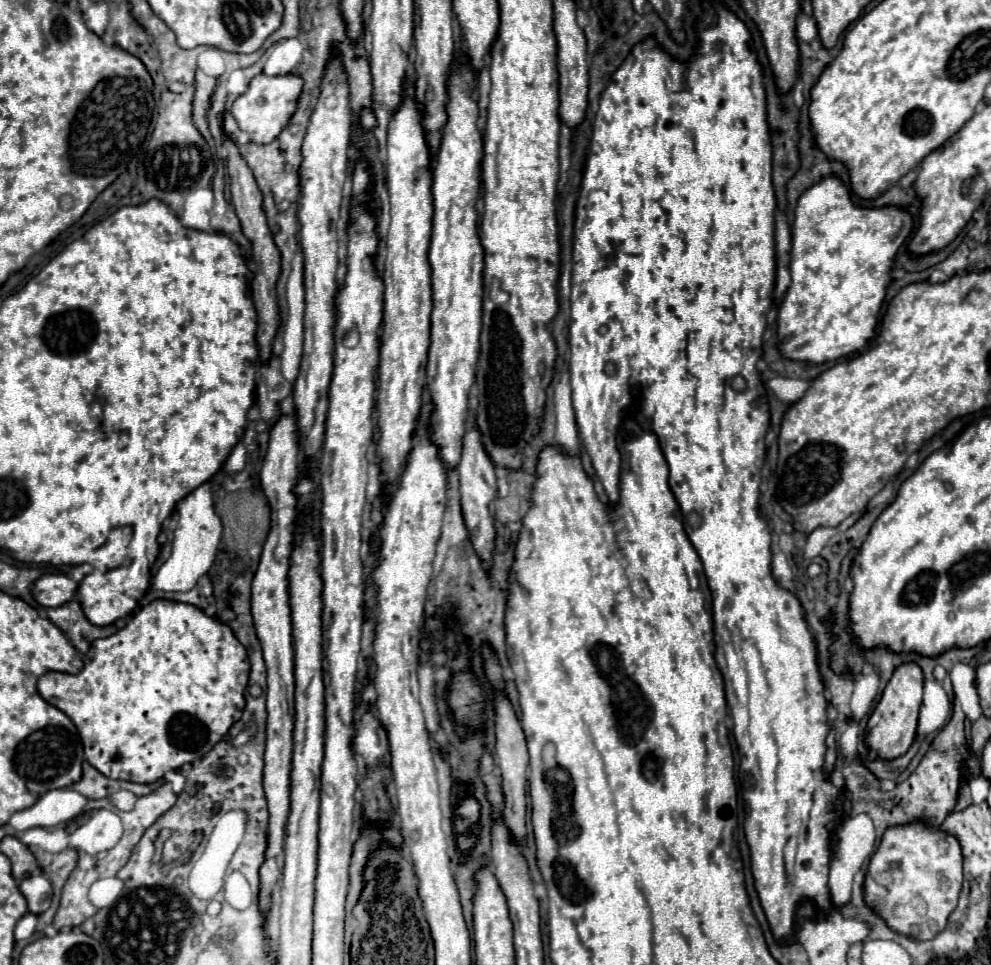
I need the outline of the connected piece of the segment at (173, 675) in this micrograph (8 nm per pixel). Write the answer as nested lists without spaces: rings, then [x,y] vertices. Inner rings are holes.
[[[154,599],[152,603],[140,607],[124,629],[116,631],[114,635],[110,635],[106,639],[96,639],[96,643],[92,643],[90,651],[84,655],[84,667],[80,673],[76,673],[76,675],[60,673],[60,671],[44,673],[38,679],[38,693],[74,721],[76,729],[80,731],[86,761],[92,763],[102,775],[108,775],[110,779],[132,781],[132,783],[154,783],[160,777],[164,777],[164,773],[174,771],[174,769],[182,767],[184,763],[192,763],[192,761],[198,761],[200,757],[204,757],[224,737],[224,731],[228,731],[228,727],[232,727],[232,723],[236,723],[236,719],[240,719],[242,709],[244,709],[244,687],[248,685],[248,671],[250,671],[250,667],[248,667],[246,649],[240,645],[240,641],[234,637],[234,633],[228,631],[228,627],[224,627],[224,623],[220,623],[214,617],[204,615],[204,611],[200,611],[198,607],[192,607],[188,603]]]

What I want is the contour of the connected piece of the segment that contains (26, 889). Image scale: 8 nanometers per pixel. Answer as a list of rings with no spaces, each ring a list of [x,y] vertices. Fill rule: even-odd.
[[[36,875],[36,877],[28,877],[20,883],[20,891],[28,901],[28,911],[34,915],[44,913],[50,907],[50,899],[52,899],[52,885],[48,883],[48,879],[44,879],[44,875]]]

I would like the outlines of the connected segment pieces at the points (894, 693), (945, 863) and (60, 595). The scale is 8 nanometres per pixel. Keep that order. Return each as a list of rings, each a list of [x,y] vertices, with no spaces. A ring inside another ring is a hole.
[[[904,663],[900,665],[888,685],[884,687],[884,693],[874,707],[868,725],[866,725],[866,745],[876,751],[880,759],[896,759],[908,751],[908,747],[914,743],[916,737],[916,723],[918,723],[918,709],[922,703],[922,669],[916,663]]]
[[[914,819],[904,825],[892,825],[884,831],[884,837],[870,859],[866,879],[864,879],[864,903],[874,909],[884,923],[910,939],[928,941],[942,933],[948,925],[948,917],[958,905],[958,895],[962,891],[962,851],[954,835],[940,829],[932,829],[924,819]]]
[[[48,573],[48,575],[42,575],[40,579],[36,579],[32,597],[42,607],[60,607],[60,603],[66,603],[68,599],[74,597],[76,587],[78,587],[78,583],[66,575]]]

